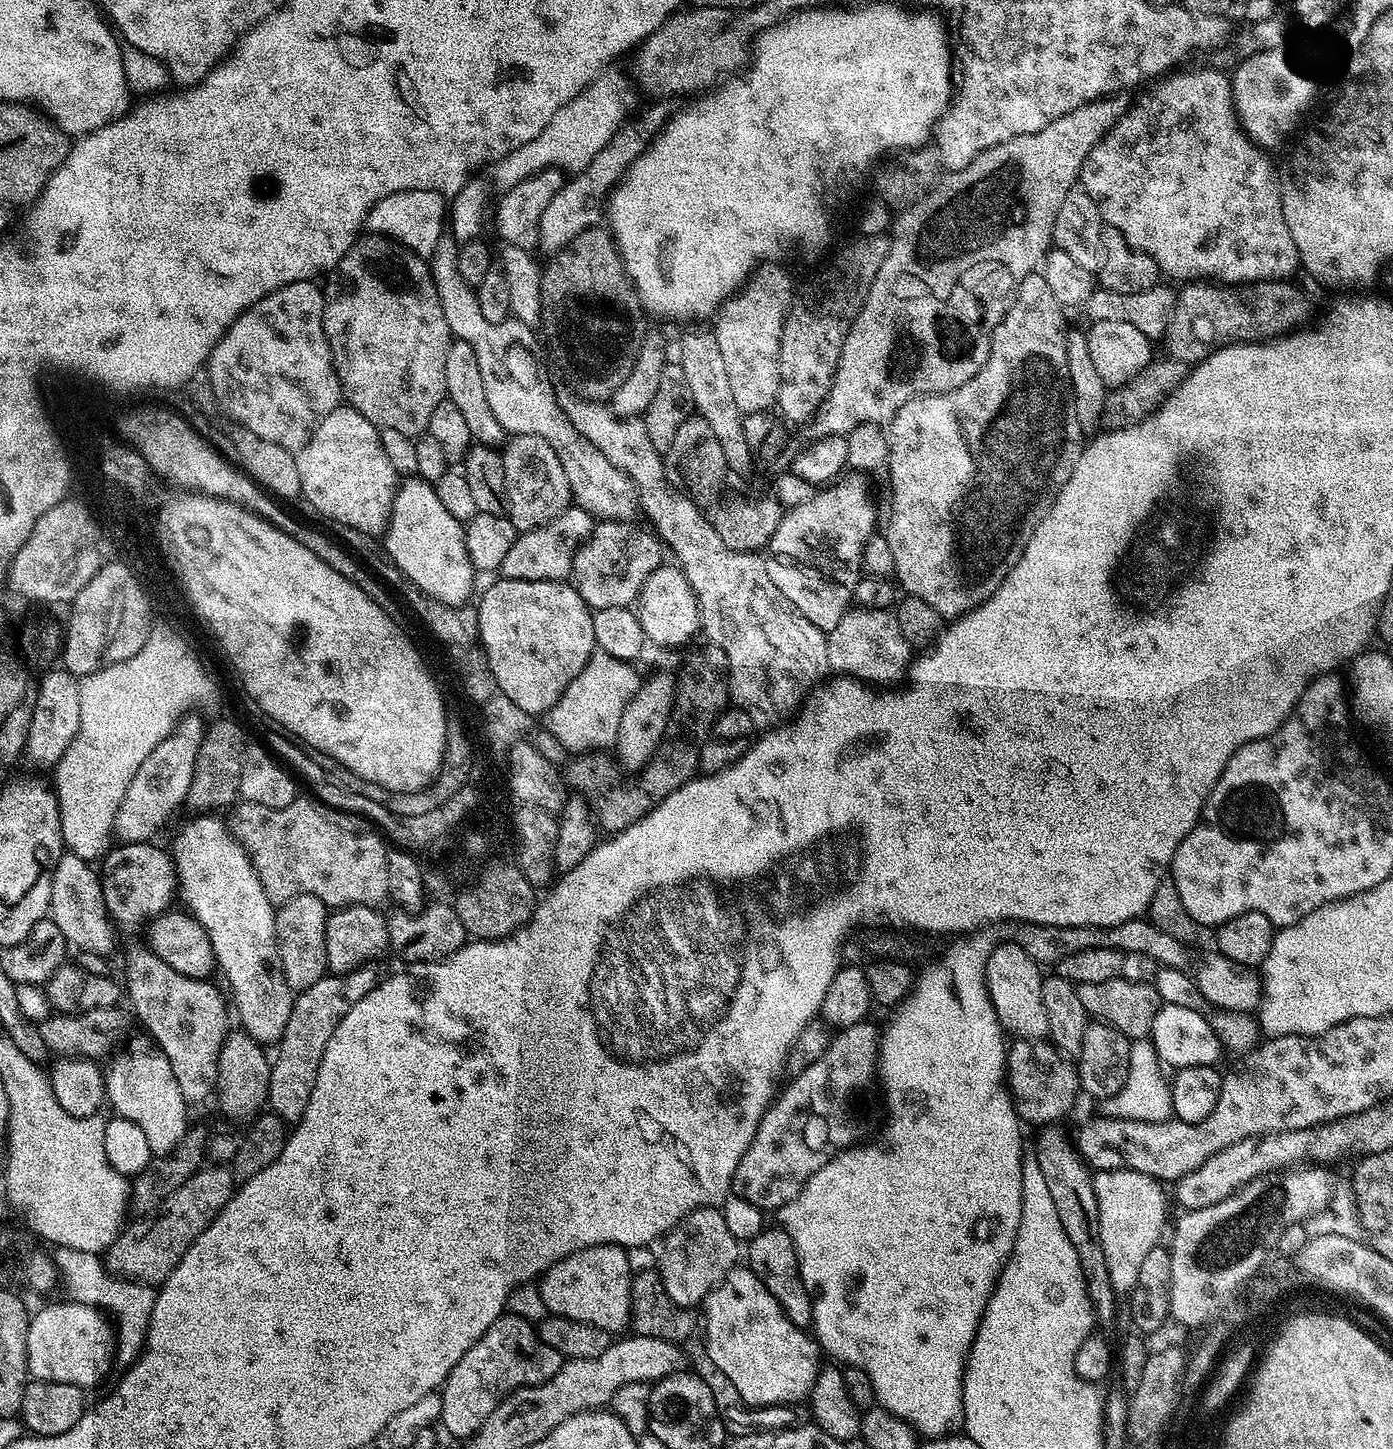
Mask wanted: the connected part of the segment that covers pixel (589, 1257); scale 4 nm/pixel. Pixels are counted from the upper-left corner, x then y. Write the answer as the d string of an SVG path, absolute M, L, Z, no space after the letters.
M590 1244L550 1265L538 1280L545 1309L554 1316L574 1318L613 1334L623 1333L630 1324L630 1286L634 1275L628 1256L618 1244Z

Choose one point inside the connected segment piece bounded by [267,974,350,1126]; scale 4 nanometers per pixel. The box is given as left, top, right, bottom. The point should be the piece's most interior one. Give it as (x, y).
(316, 1011)

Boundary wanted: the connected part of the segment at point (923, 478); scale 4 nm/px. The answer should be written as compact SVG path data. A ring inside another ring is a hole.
M1043 271L1030 273L1022 278L992 342L1002 342L1002 348L1040 352L1026 352L1024 358L1016 358L1008 370L1008 380L970 378L949 392L915 396L887 425L886 473L892 483L892 517L886 542L894 554L894 576L907 595L930 602L945 621L955 621L981 608L1002 586L1080 461L1082 444L1060 440L1060 378L1062 382L1068 340L1064 315L1065 309L1054 298Z

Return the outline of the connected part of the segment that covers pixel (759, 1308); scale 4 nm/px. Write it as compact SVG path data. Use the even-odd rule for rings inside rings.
M736 1266L719 1283L703 1301L704 1320L702 1316L702 1328L708 1335L708 1356L712 1359L711 1367L717 1372L726 1374L738 1394L748 1404L791 1404L796 1400L803 1401L812 1390L812 1384L816 1381L818 1363L816 1364L817 1345L813 1337L803 1328L796 1328L786 1318L786 1314L778 1306L778 1302L758 1282L758 1278L746 1266Z

